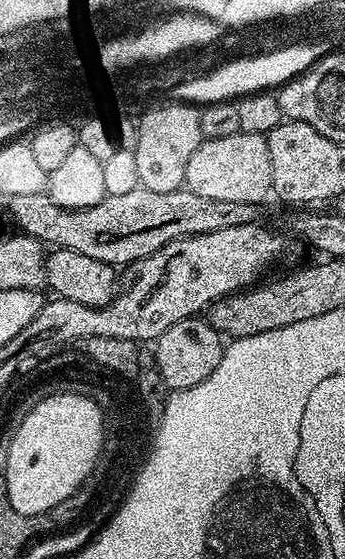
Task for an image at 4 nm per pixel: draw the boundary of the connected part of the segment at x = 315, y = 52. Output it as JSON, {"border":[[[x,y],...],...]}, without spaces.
{"border":[[[296,47],[296,49],[288,49],[288,51],[282,51],[264,59],[256,59],[256,61],[242,59],[242,63],[216,68],[200,77],[181,80],[182,83],[173,87],[171,98],[175,102],[187,102],[191,105],[234,101],[245,95],[253,95],[258,91],[270,91],[282,86],[288,80],[294,79],[314,66],[323,56],[325,56],[324,47]]]}

